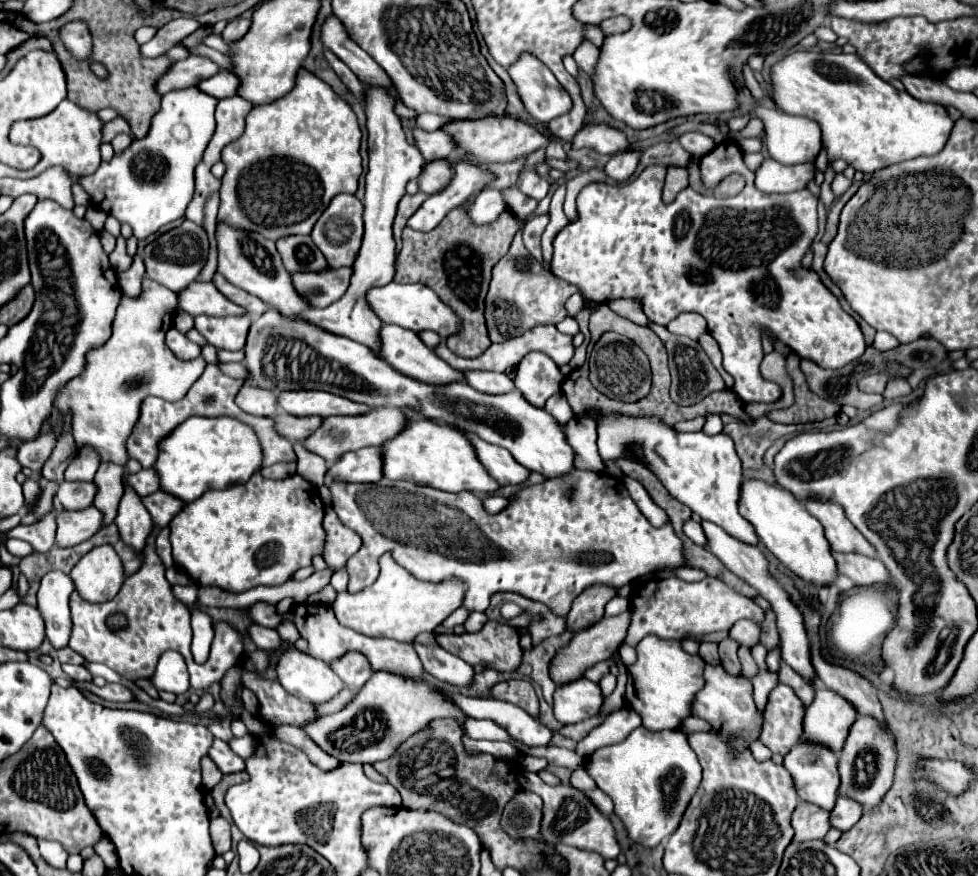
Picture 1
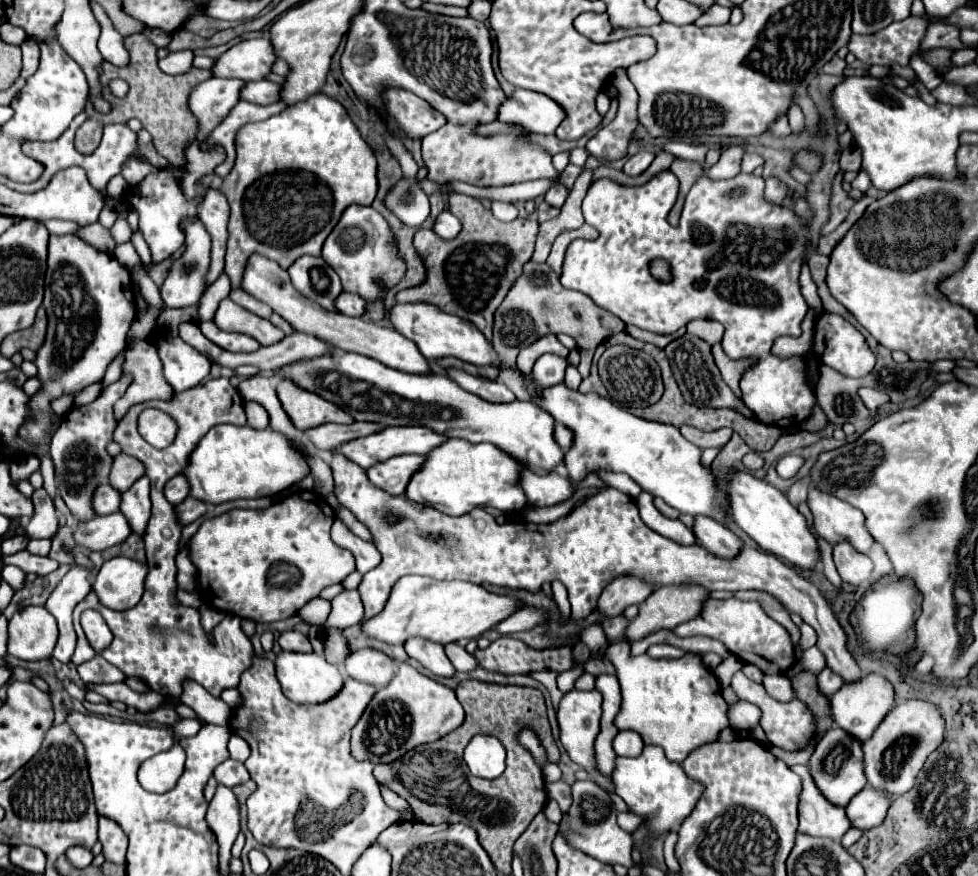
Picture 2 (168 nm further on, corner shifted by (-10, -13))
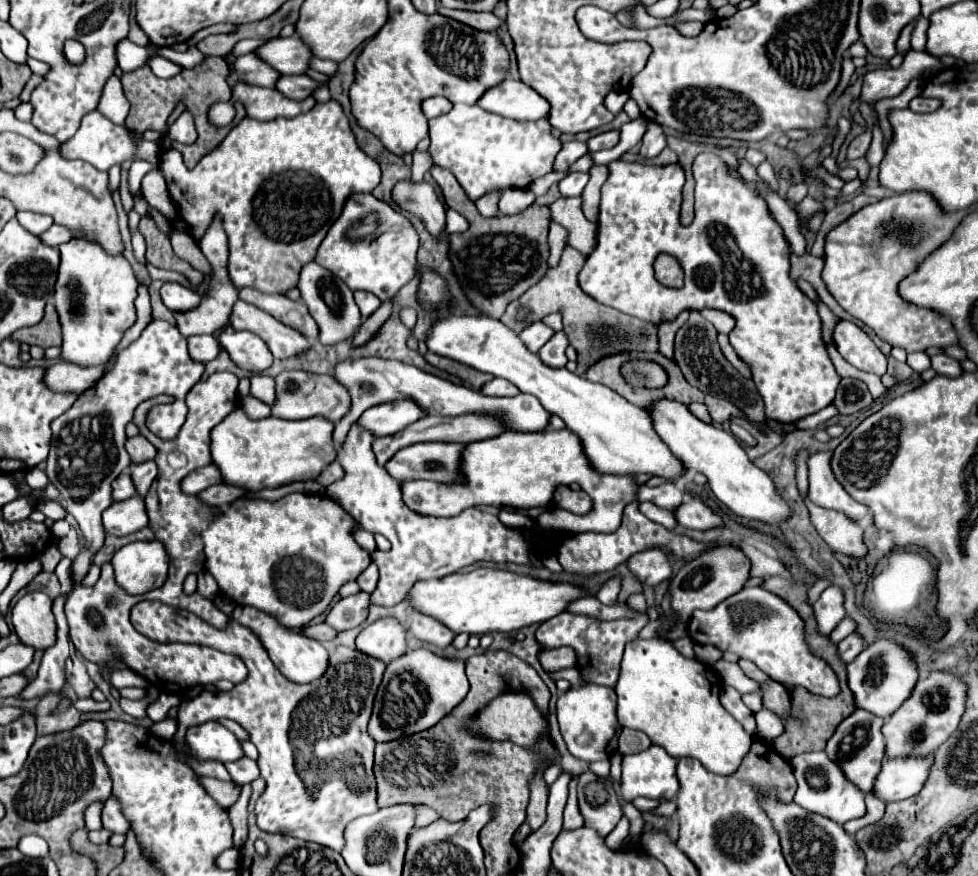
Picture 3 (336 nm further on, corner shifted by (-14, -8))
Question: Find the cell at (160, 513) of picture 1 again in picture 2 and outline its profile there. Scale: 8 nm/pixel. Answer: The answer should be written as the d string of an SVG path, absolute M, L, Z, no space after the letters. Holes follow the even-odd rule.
M187 497L187 499L183 499L183 503L175 505L175 515L177 515L181 525L189 525L189 523L197 521L199 517L205 515L205 511L207 511L205 503L191 499L191 497Z

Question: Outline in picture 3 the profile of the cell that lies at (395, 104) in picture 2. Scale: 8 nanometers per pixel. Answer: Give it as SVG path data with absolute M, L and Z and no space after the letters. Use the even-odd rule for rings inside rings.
M435 96L435 98L429 98L429 100L423 102L423 114L427 118L435 118L435 116L447 114L451 108L453 108L453 104L447 98L441 98L441 96Z

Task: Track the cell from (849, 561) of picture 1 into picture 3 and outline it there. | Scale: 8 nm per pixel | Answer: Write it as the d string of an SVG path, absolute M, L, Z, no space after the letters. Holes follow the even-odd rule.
M803 496L803 502L807 504L811 524L815 526L817 534L831 546L831 550L863 558L867 554L867 548L863 544L863 526L845 514L837 510L827 510L809 500L809 496Z

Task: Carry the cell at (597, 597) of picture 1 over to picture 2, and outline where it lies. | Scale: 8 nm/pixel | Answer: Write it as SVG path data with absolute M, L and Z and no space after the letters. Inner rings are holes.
M619 577L603 589L603 595L597 603L597 611L603 617L617 617L629 605L639 605L641 601L645 601L651 593L653 587L649 587L645 581L635 577Z

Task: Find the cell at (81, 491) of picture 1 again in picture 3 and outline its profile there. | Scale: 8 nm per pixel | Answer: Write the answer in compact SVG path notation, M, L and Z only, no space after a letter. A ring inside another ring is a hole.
M125 470L115 482L113 482L113 500L119 502L119 500L127 500L135 496L135 484L131 482L131 474L129 470Z

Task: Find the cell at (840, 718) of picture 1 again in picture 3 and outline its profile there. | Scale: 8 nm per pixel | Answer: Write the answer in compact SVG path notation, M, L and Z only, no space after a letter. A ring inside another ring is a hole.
M879 638L873 644L869 644L847 666L847 672L849 672L849 688L855 696L855 704L873 714L879 714L881 718L889 718L911 696L911 690L919 680L915 654L889 638Z

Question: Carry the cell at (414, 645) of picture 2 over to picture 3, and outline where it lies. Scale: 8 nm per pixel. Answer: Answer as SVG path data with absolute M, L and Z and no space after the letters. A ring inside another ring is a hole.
M411 610L411 628L409 628L411 636L415 638L421 638L425 642L431 642L439 648L445 648L451 644L451 640L455 638L455 634L443 626L443 622L435 620L435 618L429 618L427 614L423 612L417 612L417 610Z

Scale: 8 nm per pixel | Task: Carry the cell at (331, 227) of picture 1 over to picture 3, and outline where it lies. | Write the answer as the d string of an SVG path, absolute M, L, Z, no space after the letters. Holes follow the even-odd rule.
M351 194L341 216L335 220L327 238L321 242L315 262L337 274L353 292L367 290L381 298L393 298L401 286L413 280L417 264L419 236L413 224L387 202L373 194Z

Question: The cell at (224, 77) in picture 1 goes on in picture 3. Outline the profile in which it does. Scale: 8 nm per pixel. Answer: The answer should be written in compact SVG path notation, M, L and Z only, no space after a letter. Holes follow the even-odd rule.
M283 76L275 88L281 90L291 100L305 100L315 92L315 86L321 86L321 82L309 78L309 76Z

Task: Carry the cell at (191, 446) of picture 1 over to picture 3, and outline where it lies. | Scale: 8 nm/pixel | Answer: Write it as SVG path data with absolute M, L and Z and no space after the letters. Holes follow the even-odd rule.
M235 408L211 432L211 456L227 484L243 486L251 492L279 488L295 480L317 478L337 458L331 438L333 428L335 424L331 420L319 416L307 420L281 420L275 416L251 420L241 408Z

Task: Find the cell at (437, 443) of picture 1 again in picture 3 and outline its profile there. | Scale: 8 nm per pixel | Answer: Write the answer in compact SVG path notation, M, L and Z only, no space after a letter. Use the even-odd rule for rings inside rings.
M547 426L541 432L511 432L509 430L497 438L471 442L467 446L467 450L463 452L461 468L463 468L465 484L437 484L431 480L401 482L401 494L403 494L405 506L411 506L411 510L415 510L417 514L423 514L423 516L443 516L443 518L455 516L461 510L471 508L471 506L479 506L479 504L489 504L489 506L497 506L497 508L513 508L517 512L537 512L537 510L549 508L553 494L559 486L571 486L575 482L595 502L595 506L593 506L593 530L585 530L585 532L615 532L619 528L623 508L631 500L637 500L637 490L639 490L639 484L635 482L635 478L631 474L629 476L627 474L599 474L589 464L585 452L581 448L579 436L573 434L569 428L551 430Z

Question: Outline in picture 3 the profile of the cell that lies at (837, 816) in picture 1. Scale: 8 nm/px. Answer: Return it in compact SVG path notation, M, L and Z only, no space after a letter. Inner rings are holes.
M935 752L919 758L885 760L873 786L875 794L885 802L905 800L919 794L919 790L929 778L933 760L935 760Z

